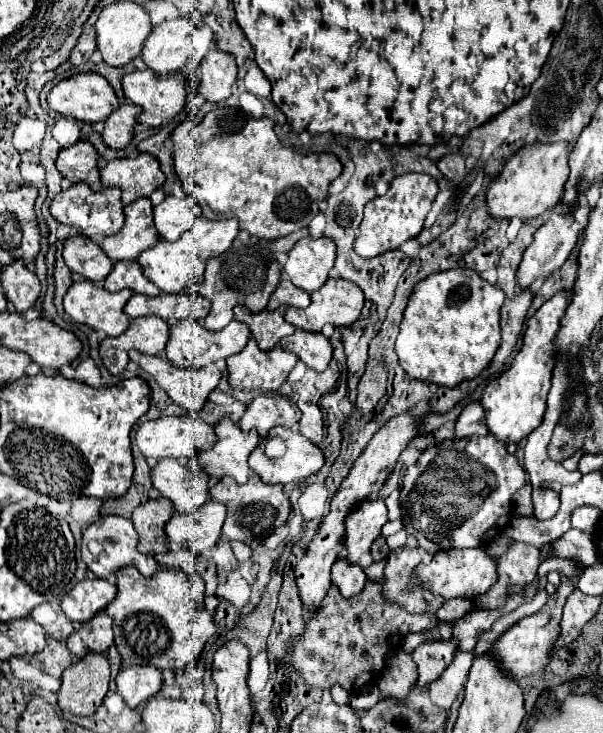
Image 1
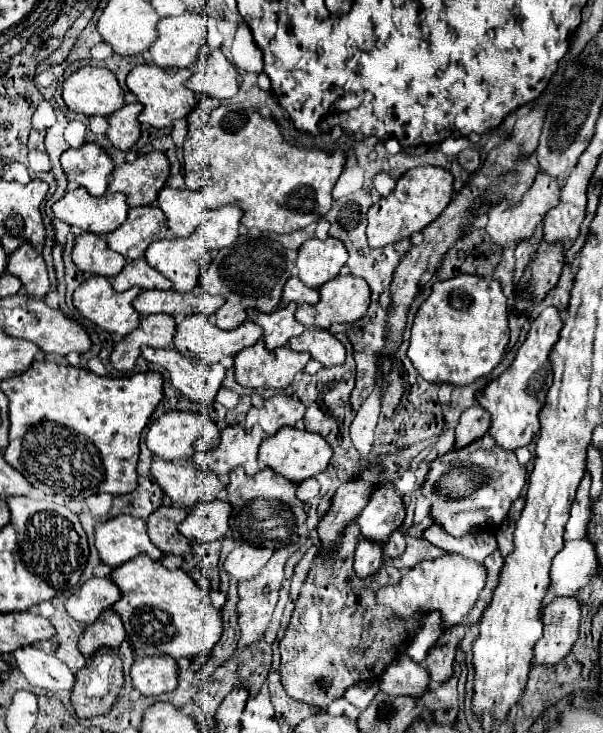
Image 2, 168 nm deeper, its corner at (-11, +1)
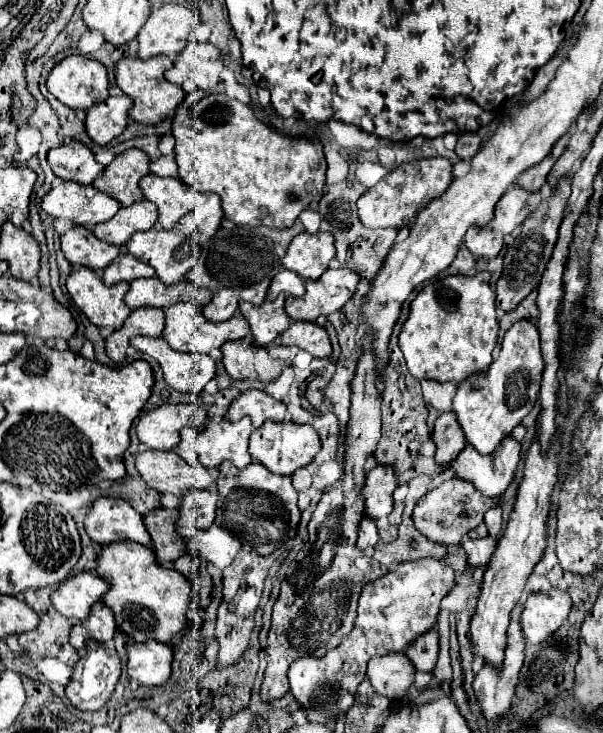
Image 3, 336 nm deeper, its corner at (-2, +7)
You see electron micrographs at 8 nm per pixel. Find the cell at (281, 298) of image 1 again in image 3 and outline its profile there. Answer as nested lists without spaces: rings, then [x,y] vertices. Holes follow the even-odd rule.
[[[280,270],[270,282],[266,300],[274,300],[280,292],[284,292],[288,296],[302,296],[306,292],[304,290],[304,280],[292,270]]]

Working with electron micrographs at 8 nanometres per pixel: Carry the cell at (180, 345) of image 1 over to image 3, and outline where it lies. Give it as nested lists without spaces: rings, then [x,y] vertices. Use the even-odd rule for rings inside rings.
[[[176,302],[170,308],[165,309],[165,327],[162,338],[174,348],[182,352],[198,352],[198,354],[208,354],[212,348],[220,348],[228,340],[240,340],[246,334],[250,334],[250,326],[244,316],[232,316],[230,320],[224,322],[208,322],[202,314],[202,310],[194,302]]]

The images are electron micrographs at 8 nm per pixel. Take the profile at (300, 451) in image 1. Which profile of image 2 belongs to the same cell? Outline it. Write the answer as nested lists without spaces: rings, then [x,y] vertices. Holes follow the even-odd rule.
[[[283,426],[277,434],[267,436],[259,448],[259,462],[273,468],[275,472],[279,472],[281,476],[285,476],[291,482],[303,482],[311,476],[317,476],[319,472],[323,472],[329,466],[331,456],[333,456],[333,450],[323,440],[323,436],[311,434],[311,432],[299,430],[299,428],[289,428],[289,426]]]

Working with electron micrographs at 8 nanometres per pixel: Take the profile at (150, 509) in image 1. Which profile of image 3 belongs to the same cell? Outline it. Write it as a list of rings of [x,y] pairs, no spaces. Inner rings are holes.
[[[156,508],[144,516],[144,524],[152,536],[158,564],[174,562],[186,554],[186,540],[174,528],[176,520],[178,510],[166,510],[166,508]]]

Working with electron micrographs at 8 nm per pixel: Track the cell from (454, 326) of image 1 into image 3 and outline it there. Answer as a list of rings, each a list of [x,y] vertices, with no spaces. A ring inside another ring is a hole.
[[[478,272],[476,276],[446,276],[426,284],[424,290],[418,292],[398,336],[408,372],[414,378],[458,384],[490,368],[498,338],[498,318],[494,306],[496,294],[488,280],[488,272]]]

